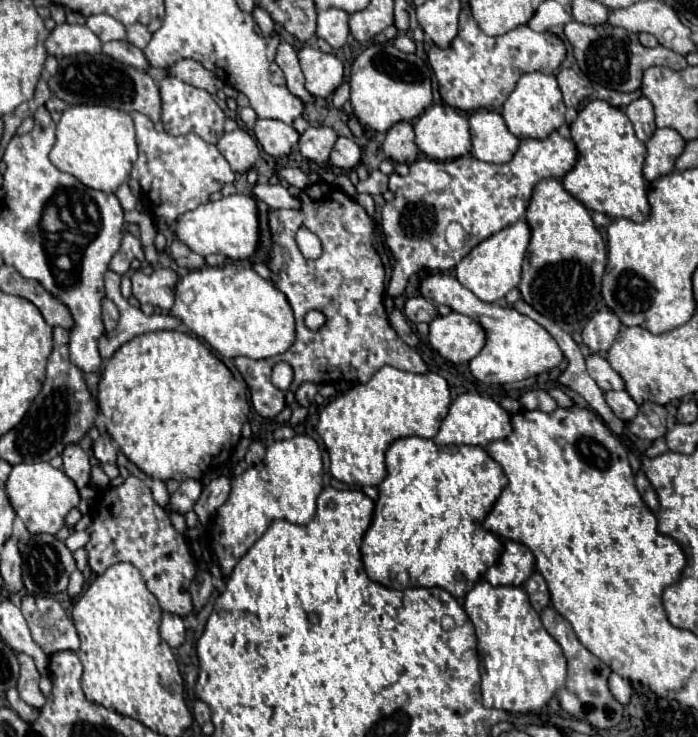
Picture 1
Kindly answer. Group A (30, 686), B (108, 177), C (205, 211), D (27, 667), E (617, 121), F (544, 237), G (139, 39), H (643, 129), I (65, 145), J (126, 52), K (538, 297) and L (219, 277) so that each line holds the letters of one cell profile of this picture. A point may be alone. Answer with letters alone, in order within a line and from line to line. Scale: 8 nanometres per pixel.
A D
B I
C
E
F K
G
H
J
L

